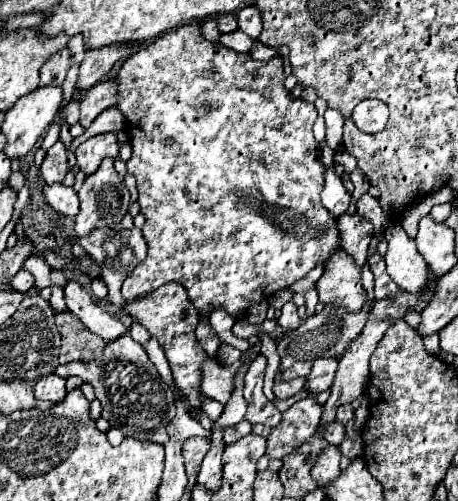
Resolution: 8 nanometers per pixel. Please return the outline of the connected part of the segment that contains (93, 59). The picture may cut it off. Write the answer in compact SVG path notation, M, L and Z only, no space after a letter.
M112 44L112 46L104 46L104 48L86 48L84 50L84 60L80 64L80 76L76 82L76 88L80 90L88 90L94 84L98 84L116 62L124 60L126 56L134 54L138 50L140 44Z

